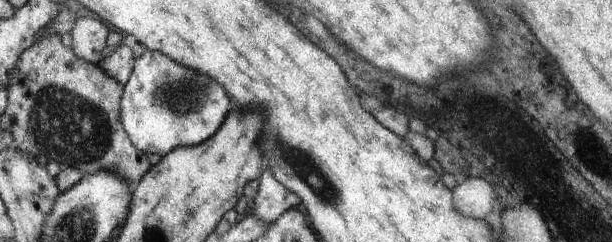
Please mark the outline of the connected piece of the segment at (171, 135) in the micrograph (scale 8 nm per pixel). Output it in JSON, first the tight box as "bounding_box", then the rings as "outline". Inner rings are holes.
{"bounding_box":[121,50,231,157],"outline":[[[147,50],[137,58],[136,69],[125,84],[121,102],[121,115],[128,130],[129,139],[145,153],[158,153],[162,157],[177,146],[194,146],[209,139],[223,126],[231,109],[227,91],[211,77],[183,67],[159,51]]]}

